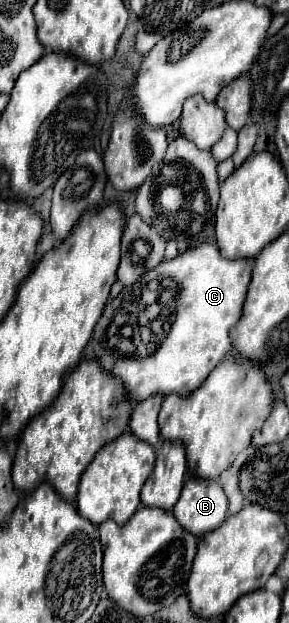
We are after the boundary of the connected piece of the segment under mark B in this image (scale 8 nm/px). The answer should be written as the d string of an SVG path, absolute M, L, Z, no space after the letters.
M189 479L173 507L175 519L195 537L217 529L227 519L227 495L215 479Z

